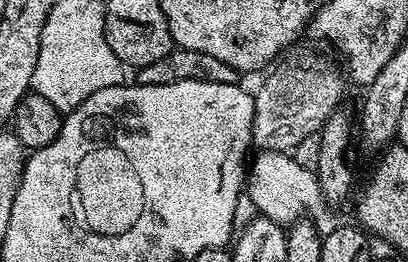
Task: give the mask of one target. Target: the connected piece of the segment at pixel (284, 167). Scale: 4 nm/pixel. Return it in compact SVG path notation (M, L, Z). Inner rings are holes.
M274 150L253 154L248 165L244 193L251 197L261 216L268 217L283 227L303 220L307 216L306 209L320 201L318 179L314 170L300 167L300 163L296 163L289 152L277 153Z

